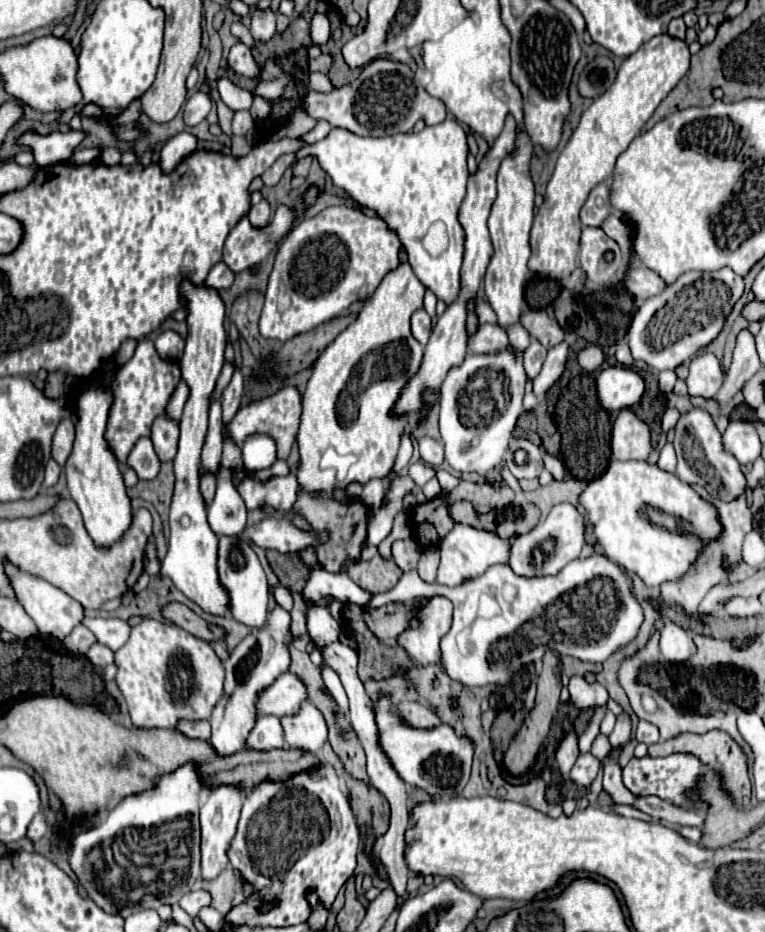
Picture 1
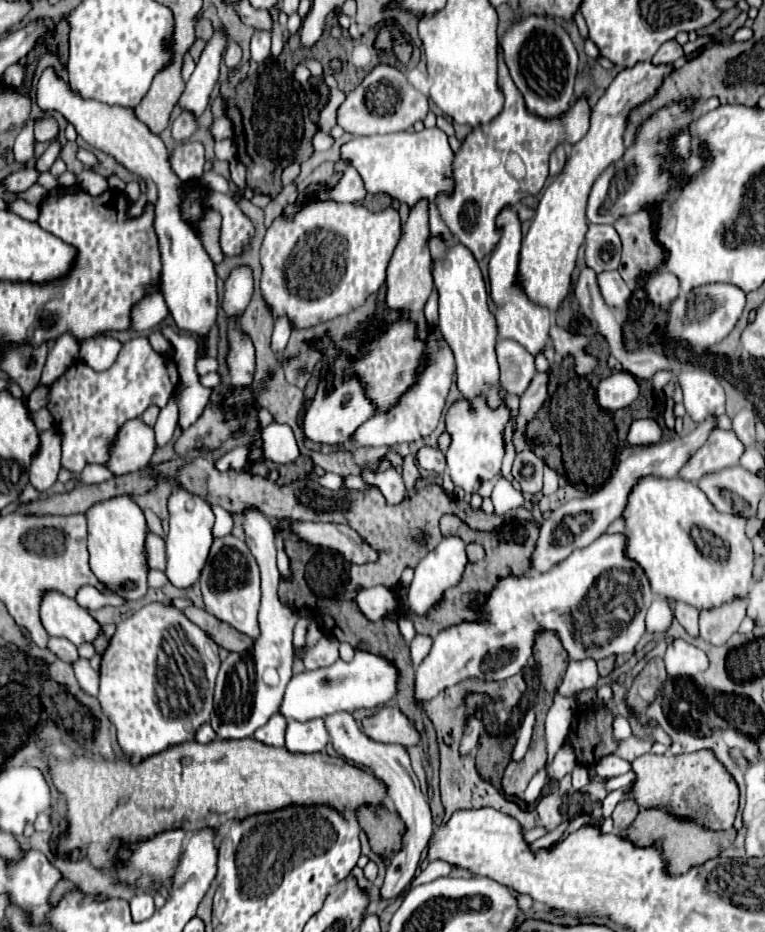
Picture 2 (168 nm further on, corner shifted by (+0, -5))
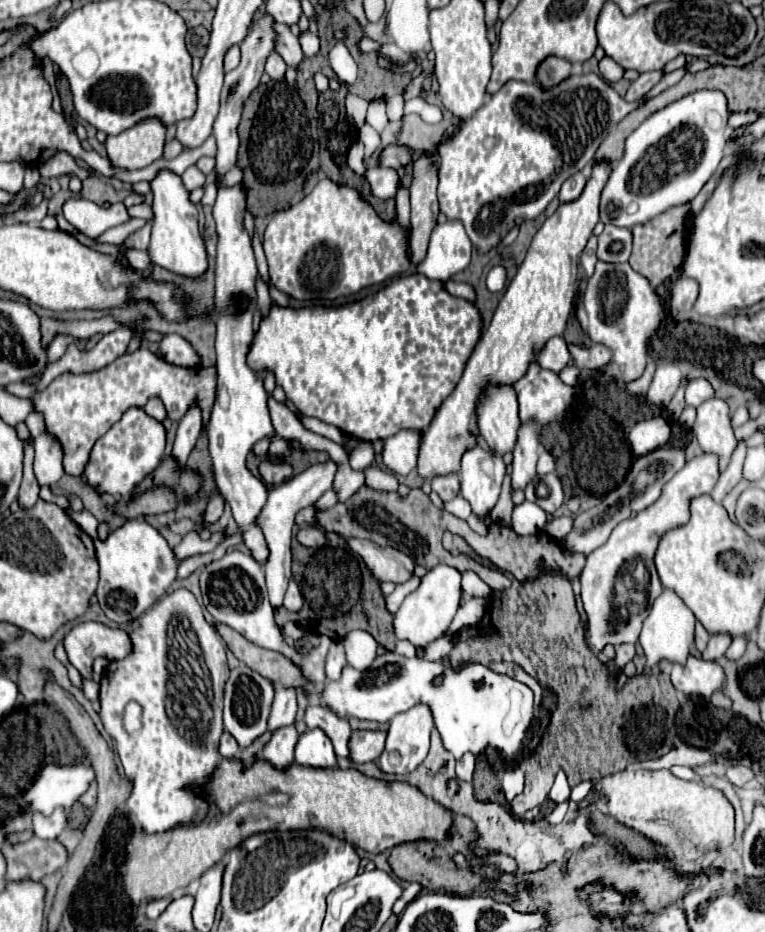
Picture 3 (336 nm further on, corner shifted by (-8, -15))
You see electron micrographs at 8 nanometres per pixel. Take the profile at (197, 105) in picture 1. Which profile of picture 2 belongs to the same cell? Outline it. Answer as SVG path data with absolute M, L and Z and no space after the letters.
M179 114L171 126L171 136L175 142L185 142L189 140L189 136L197 130L197 122L195 118L191 118L191 114Z

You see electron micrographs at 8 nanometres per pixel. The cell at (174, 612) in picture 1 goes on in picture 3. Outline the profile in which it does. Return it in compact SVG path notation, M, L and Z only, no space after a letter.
M215 622L215 632L221 636L221 640L227 644L227 648L249 668L259 672L261 676L269 678L275 684L283 684L285 688L289 686L307 686L309 692L313 692L313 686L301 678L301 672L295 664L291 664L283 654L271 652L265 648L259 648L251 644L245 636L239 636L233 628L227 628L225 624Z

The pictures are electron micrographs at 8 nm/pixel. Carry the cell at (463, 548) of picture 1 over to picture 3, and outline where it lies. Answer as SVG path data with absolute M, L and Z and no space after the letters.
M439 564L431 570L427 570L427 574L421 578L421 584L415 592L411 592L399 612L393 618L393 626L395 626L395 634L401 640L411 640L415 646L425 646L429 642L433 642L435 638L439 638L451 624L459 602L461 602L461 572L453 566L447 564Z

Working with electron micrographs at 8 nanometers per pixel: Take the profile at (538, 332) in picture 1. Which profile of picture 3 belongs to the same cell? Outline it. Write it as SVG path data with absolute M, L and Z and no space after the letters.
M569 344L569 352L573 358L573 364L581 370L599 370L607 366L611 360L611 350L605 344L595 344L591 348Z

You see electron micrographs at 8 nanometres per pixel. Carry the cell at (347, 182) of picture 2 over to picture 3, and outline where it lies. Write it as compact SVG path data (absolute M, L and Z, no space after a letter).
M371 168L365 172L365 180L371 186L371 194L375 198L393 198L397 194L397 186L399 186L399 176L395 170L389 168Z

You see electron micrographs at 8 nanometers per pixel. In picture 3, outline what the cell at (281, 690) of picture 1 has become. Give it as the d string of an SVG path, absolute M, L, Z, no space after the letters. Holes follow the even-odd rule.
M385 652L373 662L373 672L377 674L373 688L363 688L365 674L345 666L339 680L325 682L319 692L319 704L329 708L339 718L357 718L357 720L391 720L395 714L413 708L415 704L427 704L433 712L437 730L441 732L445 748L461 758L465 752L479 754L483 748L493 746L505 758L521 754L523 734L533 720L533 692L507 676L493 674L487 666L471 664L463 666L459 672L447 660L419 660L405 658L395 652ZM437 674L445 674L441 686L433 686L431 680Z

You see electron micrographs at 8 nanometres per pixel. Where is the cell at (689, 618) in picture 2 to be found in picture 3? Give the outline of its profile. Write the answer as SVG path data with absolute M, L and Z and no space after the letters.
M695 624L695 646L699 652L703 652L707 648L707 642L709 642L709 632L703 628L703 624Z

